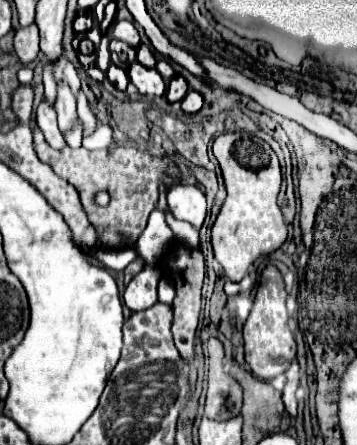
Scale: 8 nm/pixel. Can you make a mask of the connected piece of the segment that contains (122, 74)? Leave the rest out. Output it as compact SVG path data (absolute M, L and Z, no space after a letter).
M110 65L110 69L106 71L106 77L108 77L108 81L116 87L116 89L120 89L120 91L126 91L126 87L128 87L128 71L126 69L120 69L120 67L116 67L116 65Z

